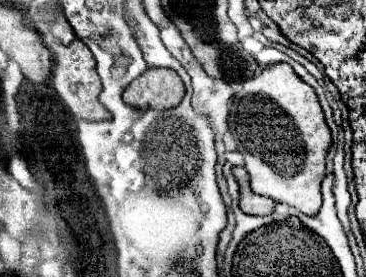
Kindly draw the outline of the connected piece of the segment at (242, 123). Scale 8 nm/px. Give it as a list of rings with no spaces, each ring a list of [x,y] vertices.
[[[275,63],[275,65],[269,65],[269,67],[265,67],[263,71],[255,73],[251,79],[245,79],[245,81],[243,81],[241,91],[231,99],[229,131],[231,131],[231,135],[233,135],[235,143],[237,143],[237,151],[243,153],[243,157],[245,157],[245,169],[247,169],[249,175],[251,175],[251,189],[253,189],[255,193],[265,195],[265,197],[271,197],[273,201],[279,201],[279,203],[287,203],[287,205],[299,209],[299,211],[305,213],[305,215],[315,215],[315,213],[319,211],[319,207],[321,207],[321,181],[323,181],[323,177],[325,177],[325,155],[327,155],[327,151],[329,151],[329,147],[331,147],[331,131],[329,131],[329,127],[327,127],[327,123],[325,123],[325,115],[323,115],[323,109],[321,109],[321,105],[319,105],[319,101],[317,101],[317,95],[315,95],[315,91],[313,91],[313,87],[307,85],[307,83],[293,71],[291,65],[287,65],[287,63]]]

